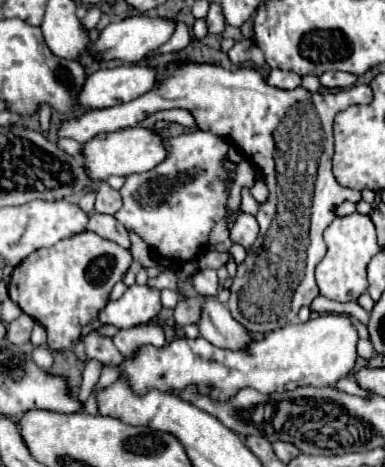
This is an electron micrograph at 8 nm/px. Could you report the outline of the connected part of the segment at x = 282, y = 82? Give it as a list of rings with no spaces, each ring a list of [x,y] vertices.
[[[271,70],[267,76],[267,82],[275,88],[281,88],[281,90],[293,90],[293,88],[301,86],[301,76],[291,74],[291,72],[283,72],[283,70]]]

